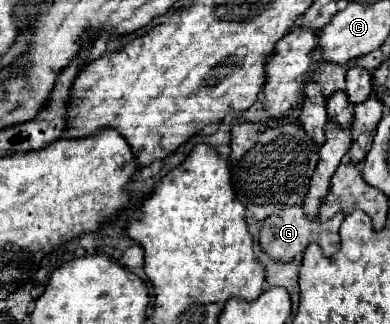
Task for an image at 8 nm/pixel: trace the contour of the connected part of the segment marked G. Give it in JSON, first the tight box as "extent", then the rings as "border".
{"extent":[260,205,344,263],"border":[[[294,205],[294,207],[282,207],[278,209],[276,215],[268,217],[262,225],[262,231],[260,231],[260,247],[266,255],[270,255],[274,261],[282,261],[282,263],[288,263],[288,261],[294,261],[296,255],[300,255],[310,243],[318,243],[322,247],[322,253],[326,257],[332,257],[338,247],[340,247],[340,235],[338,235],[338,229],[340,229],[340,223],[344,219],[344,213],[338,213],[334,215],[332,219],[328,219],[326,223],[318,223],[318,221],[312,221],[312,219],[306,219],[304,211],[300,205]]]}

